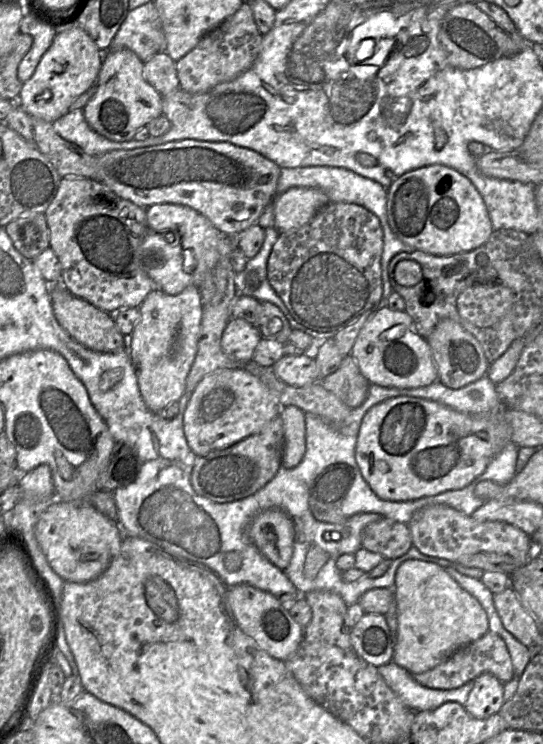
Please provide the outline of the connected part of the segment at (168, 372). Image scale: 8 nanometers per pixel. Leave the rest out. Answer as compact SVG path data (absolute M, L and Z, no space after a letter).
M197 285L177 295L151 291L139 306L140 317L130 335L129 355L141 396L147 408L161 414L186 392L186 379L195 360L200 339L203 303Z

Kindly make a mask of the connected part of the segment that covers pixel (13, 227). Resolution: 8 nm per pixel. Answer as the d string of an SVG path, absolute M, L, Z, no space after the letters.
M43 213L17 218L4 229L15 249L30 260L50 247L49 228Z

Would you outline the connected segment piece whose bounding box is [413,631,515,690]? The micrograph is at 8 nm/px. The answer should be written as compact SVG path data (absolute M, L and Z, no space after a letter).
M487 631L479 639L459 648L434 668L423 673L414 674L413 677L420 685L444 690L458 688L484 673L492 674L503 684L515 677L506 644L498 635L490 631Z

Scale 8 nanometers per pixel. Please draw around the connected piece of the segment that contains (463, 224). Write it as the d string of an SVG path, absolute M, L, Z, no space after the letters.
M432 164L424 166L408 171L403 175L397 177L387 189L386 208L388 223L393 232L398 236L398 238L405 244L411 246L414 250L421 250L433 255L447 256L472 251L486 243L494 230L484 200L475 186L467 177L459 173L457 170L443 164Z

